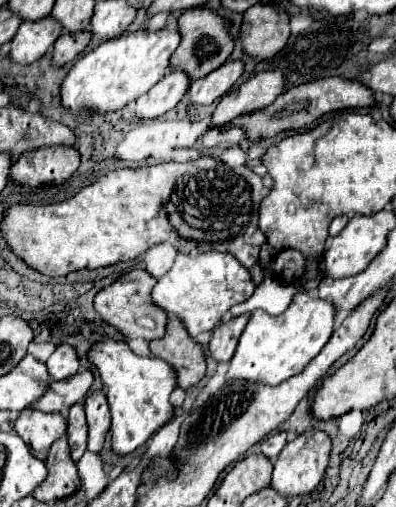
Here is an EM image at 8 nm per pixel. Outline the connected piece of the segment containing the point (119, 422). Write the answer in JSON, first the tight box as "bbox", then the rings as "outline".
{"bbox":[89,341,177,455],"outline":[[[105,341],[89,351],[89,359],[97,367],[105,385],[109,409],[111,409],[111,447],[117,455],[133,453],[141,447],[157,429],[173,419],[173,405],[169,395],[177,387],[177,375],[167,361],[159,357],[139,357],[127,343]]]}

